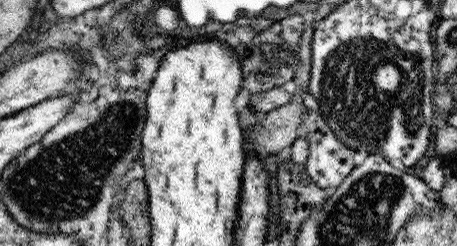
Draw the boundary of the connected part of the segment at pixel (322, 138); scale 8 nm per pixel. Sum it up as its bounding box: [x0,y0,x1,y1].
[302,108,355,191]

